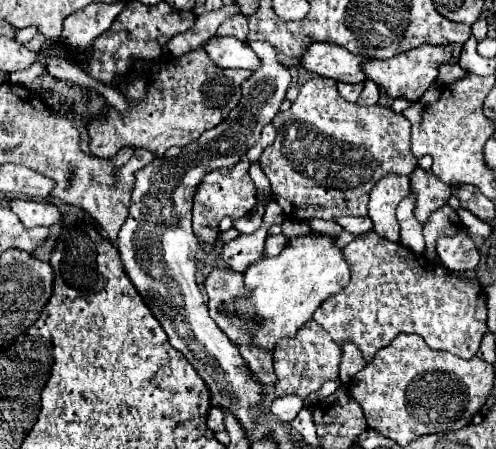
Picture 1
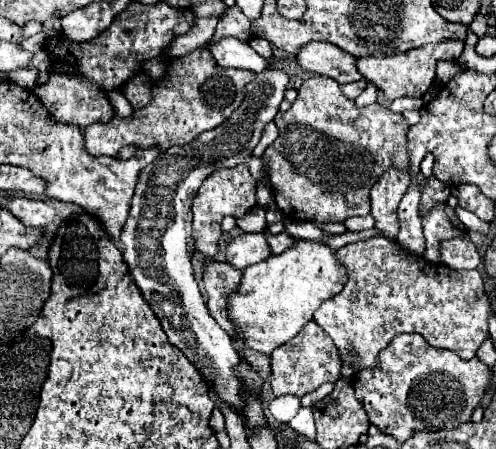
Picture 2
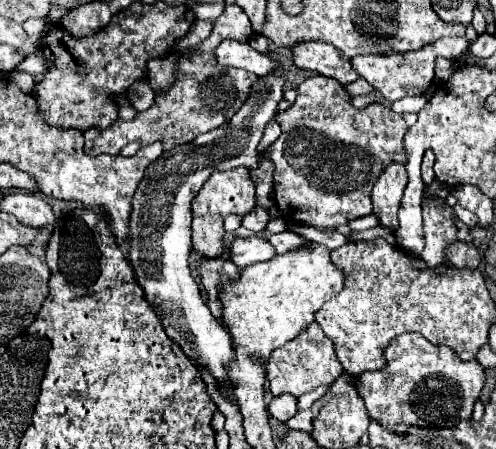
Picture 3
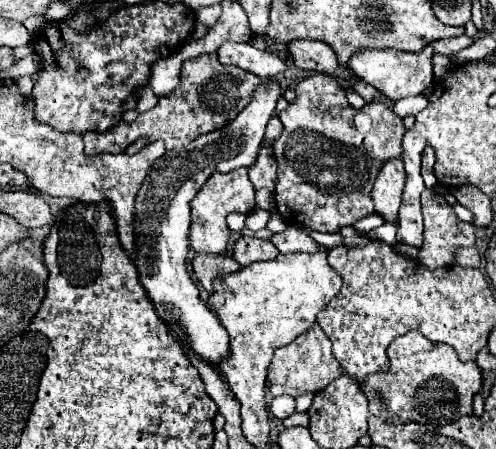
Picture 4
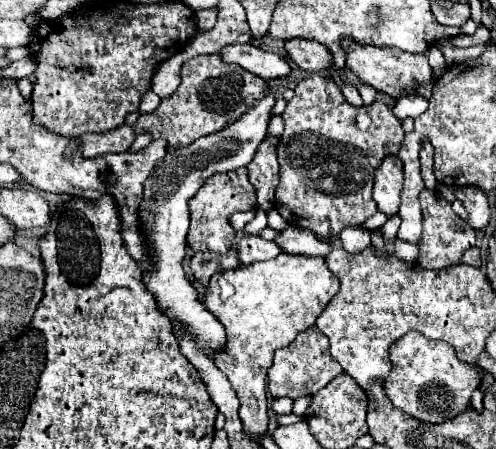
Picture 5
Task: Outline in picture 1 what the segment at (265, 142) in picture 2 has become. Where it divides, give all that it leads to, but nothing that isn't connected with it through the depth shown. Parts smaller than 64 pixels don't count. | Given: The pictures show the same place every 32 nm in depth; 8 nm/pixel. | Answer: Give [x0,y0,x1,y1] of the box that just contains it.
[194,124,276,254]

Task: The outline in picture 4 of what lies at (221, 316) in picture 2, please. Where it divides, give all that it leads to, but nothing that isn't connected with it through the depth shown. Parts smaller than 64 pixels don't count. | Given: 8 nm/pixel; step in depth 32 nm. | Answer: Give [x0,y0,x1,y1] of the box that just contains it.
[192,254,240,292]

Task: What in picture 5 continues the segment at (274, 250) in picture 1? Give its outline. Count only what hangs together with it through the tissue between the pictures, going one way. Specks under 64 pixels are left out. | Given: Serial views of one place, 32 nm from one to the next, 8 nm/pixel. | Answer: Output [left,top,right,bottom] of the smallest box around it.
[276,226,332,256]

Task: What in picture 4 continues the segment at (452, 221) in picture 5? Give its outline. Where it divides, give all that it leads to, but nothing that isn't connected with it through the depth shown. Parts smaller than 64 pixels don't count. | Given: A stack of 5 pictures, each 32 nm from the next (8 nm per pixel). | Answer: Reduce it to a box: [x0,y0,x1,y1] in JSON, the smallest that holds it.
[418,188,474,270]

